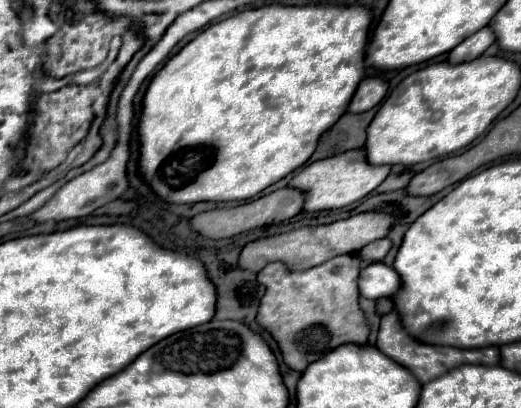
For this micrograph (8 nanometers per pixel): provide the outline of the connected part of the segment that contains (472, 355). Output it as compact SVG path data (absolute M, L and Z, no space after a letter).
M391 312L387 316L381 318L381 328L379 328L379 336L377 336L377 344L375 344L385 356L389 356L391 360L395 360L397 364L405 366L417 380L421 386L425 386L427 382L443 376L443 372L449 372L453 368L457 368L459 364L481 364L481 366L495 366L499 362L499 348L497 346L489 346L489 348L473 348L473 350L459 350L459 348L443 348L443 346L423 346L417 340L413 340L411 336L407 336L407 332L401 328L399 316L397 312Z

